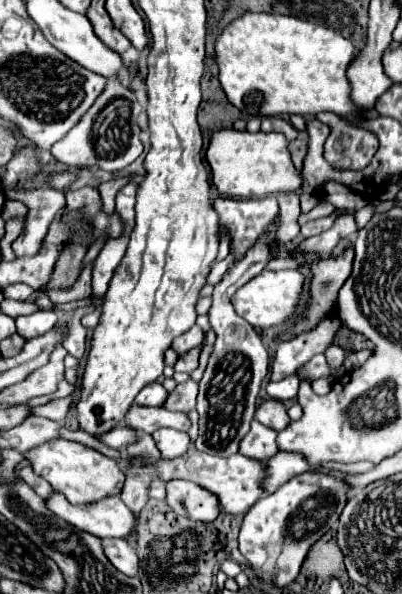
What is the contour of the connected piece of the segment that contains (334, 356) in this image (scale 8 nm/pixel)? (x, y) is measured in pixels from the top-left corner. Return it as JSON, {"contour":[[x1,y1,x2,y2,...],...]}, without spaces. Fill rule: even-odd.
{"contour":[[333,343,333,345,325,351,325,357,327,357,327,361,331,363,331,369,333,369,333,375,335,375,335,371,343,365,343,361,345,361,345,357,347,357,347,349,341,347,341,345,337,345,337,343]]}

